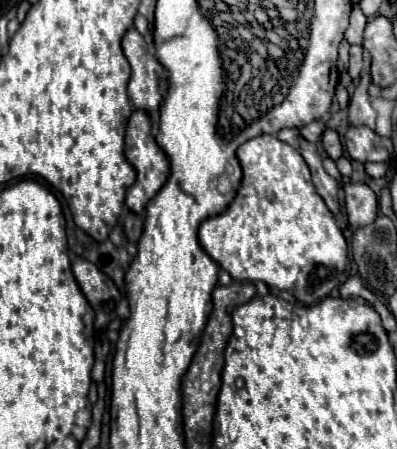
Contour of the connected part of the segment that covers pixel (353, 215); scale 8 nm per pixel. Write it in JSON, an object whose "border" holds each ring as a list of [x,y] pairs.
{"border":[[[346,184],[346,216],[352,228],[362,228],[378,216],[376,194],[366,184]]]}

